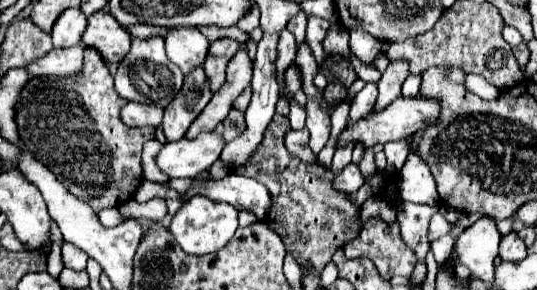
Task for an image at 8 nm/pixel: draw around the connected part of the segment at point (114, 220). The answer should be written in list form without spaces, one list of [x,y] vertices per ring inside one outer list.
[[[116,207],[101,210],[97,216],[100,223],[105,227],[114,227],[123,222],[123,219]]]

